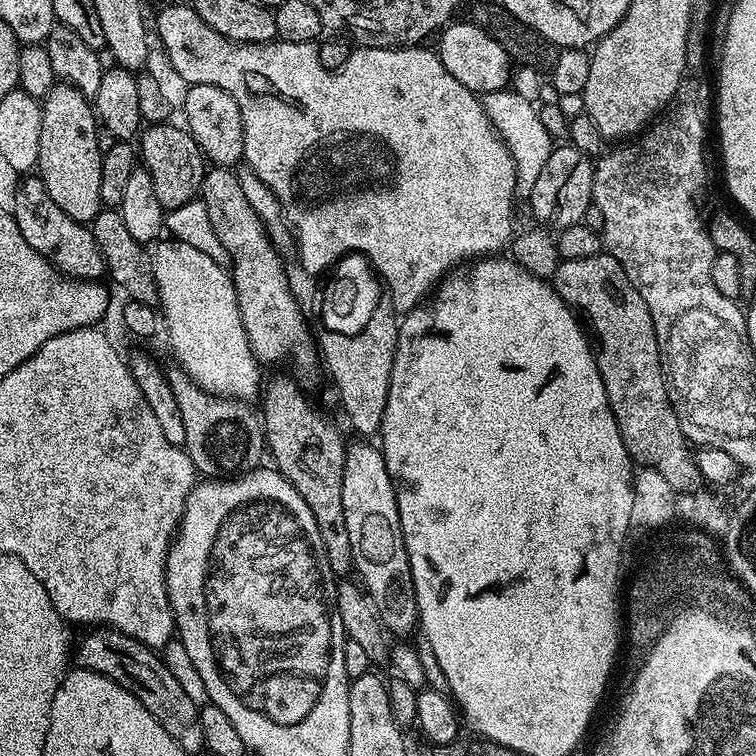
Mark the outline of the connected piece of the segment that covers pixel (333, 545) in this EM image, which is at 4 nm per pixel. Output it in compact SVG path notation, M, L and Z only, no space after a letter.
M276 376L265 383L262 388L262 423L267 451L271 463L277 472L281 472L302 494L306 506L310 506L310 514L314 514L314 522L318 522L318 534L322 534L322 546L326 546L326 558L330 562L330 570L337 578L344 578L353 571L352 547L350 546L350 530L346 530L346 510L342 510L342 482L346 466L346 440L340 437L340 432L308 401L308 396L288 376Z

